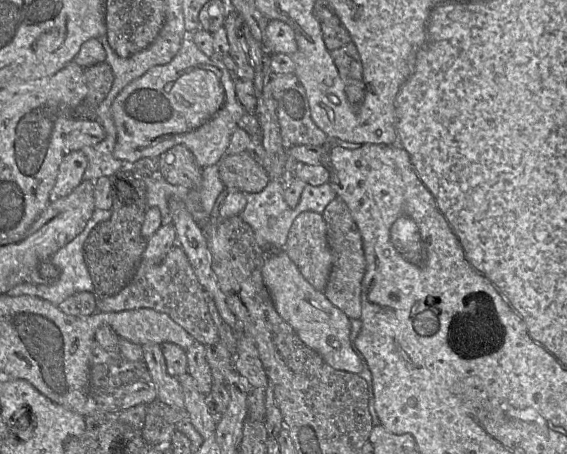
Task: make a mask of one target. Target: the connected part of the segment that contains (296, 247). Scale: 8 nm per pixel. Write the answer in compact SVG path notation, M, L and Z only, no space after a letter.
M304 211L294 221L285 251L303 277L318 291L324 292L332 268L327 240L327 225L321 213Z

